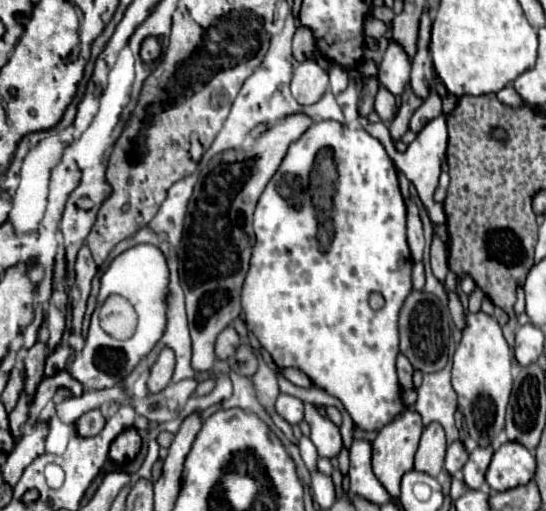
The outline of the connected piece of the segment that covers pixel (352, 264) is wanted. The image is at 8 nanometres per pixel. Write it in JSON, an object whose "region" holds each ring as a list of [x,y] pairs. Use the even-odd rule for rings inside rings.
{"region":[[[320,121],[310,125],[300,139],[296,139],[290,147],[286,157],[282,159],[278,171],[266,185],[264,193],[260,195],[260,201],[254,211],[254,233],[256,242],[252,249],[252,259],[250,259],[250,271],[244,281],[242,289],[242,309],[246,315],[246,325],[248,331],[262,343],[262,347],[272,355],[274,363],[278,367],[296,367],[304,371],[310,381],[330,393],[332,397],[340,399],[356,427],[364,431],[378,431],[386,423],[394,421],[406,407],[402,403],[402,387],[398,383],[396,375],[396,357],[400,353],[400,339],[398,339],[398,311],[406,299],[406,295],[412,291],[412,281],[410,281],[410,271],[412,271],[412,255],[406,243],[406,205],[398,187],[398,177],[396,177],[396,167],[392,159],[388,157],[386,149],[378,139],[374,139],[370,133],[364,129],[348,129],[346,125],[340,125],[336,121]],[[304,175],[308,175],[308,185],[304,187]],[[372,291],[380,291],[384,297],[384,307],[374,311],[368,305],[368,297]]]}

